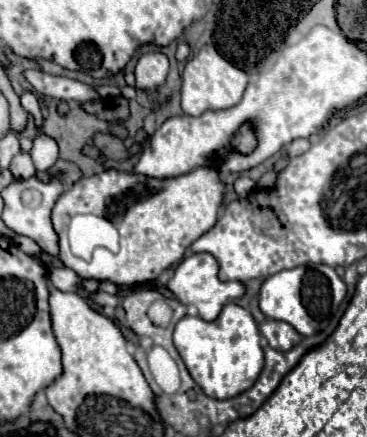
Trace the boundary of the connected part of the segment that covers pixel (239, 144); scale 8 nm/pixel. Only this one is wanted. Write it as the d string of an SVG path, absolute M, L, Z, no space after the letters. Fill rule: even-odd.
M250 121L240 125L240 129L230 139L230 147L234 151L238 151L238 153L244 153L244 155L252 153L252 149L256 149L256 145L258 145L258 141L256 141L256 129L254 129L254 125Z

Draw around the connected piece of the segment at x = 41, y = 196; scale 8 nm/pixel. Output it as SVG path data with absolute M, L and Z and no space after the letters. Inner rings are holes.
M54 175L50 183L42 183L36 177L20 179L20 181L16 179L2 191L2 197L4 197L2 221L6 223L6 227L16 231L18 235L26 235L26 237L34 239L42 247L42 251L56 255L58 253L58 235L52 227L50 213L52 213L56 199L60 197L60 193L62 193L62 177L60 175Z

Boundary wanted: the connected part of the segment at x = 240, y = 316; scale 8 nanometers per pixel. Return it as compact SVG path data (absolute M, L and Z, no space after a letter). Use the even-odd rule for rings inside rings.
M228 303L216 321L204 321L200 317L180 319L174 327L174 347L190 369L192 379L212 399L232 399L248 391L264 367L258 323L250 311L236 303Z

